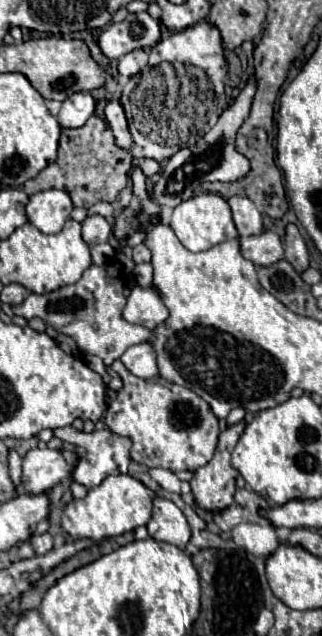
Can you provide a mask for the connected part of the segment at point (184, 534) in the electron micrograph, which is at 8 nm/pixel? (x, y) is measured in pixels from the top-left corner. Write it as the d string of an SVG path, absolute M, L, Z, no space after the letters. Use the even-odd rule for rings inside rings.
M154 499L152 519L148 521L148 533L156 541L164 541L176 545L178 549L186 549L190 541L190 527L186 523L184 513L168 499Z

